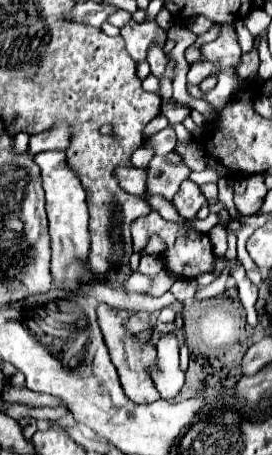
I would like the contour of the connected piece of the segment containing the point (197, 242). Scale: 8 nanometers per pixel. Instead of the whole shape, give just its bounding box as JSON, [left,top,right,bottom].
[132,211,214,279]

